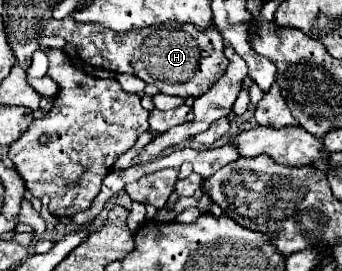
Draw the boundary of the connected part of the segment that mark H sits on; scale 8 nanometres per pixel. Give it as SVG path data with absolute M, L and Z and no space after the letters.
M67 16L63 20L51 18L43 34L63 36L67 44L75 46L79 60L83 60L85 64L117 74L135 74L143 82L157 86L163 94L169 94L169 82L175 84L175 80L195 80L201 94L219 78L217 74L223 74L223 66L219 66L219 62L227 62L223 54L223 36L219 34L215 24L211 24L207 30L195 30L187 24L163 24L119 34L99 24L79 24L71 16Z

